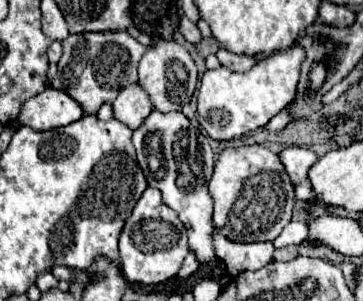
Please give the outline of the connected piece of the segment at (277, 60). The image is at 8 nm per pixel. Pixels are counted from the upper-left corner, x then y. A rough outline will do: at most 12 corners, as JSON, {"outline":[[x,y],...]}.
{"outline":[[305,50],[245,74],[203,74],[201,126],[213,140],[263,128],[295,98]]}

